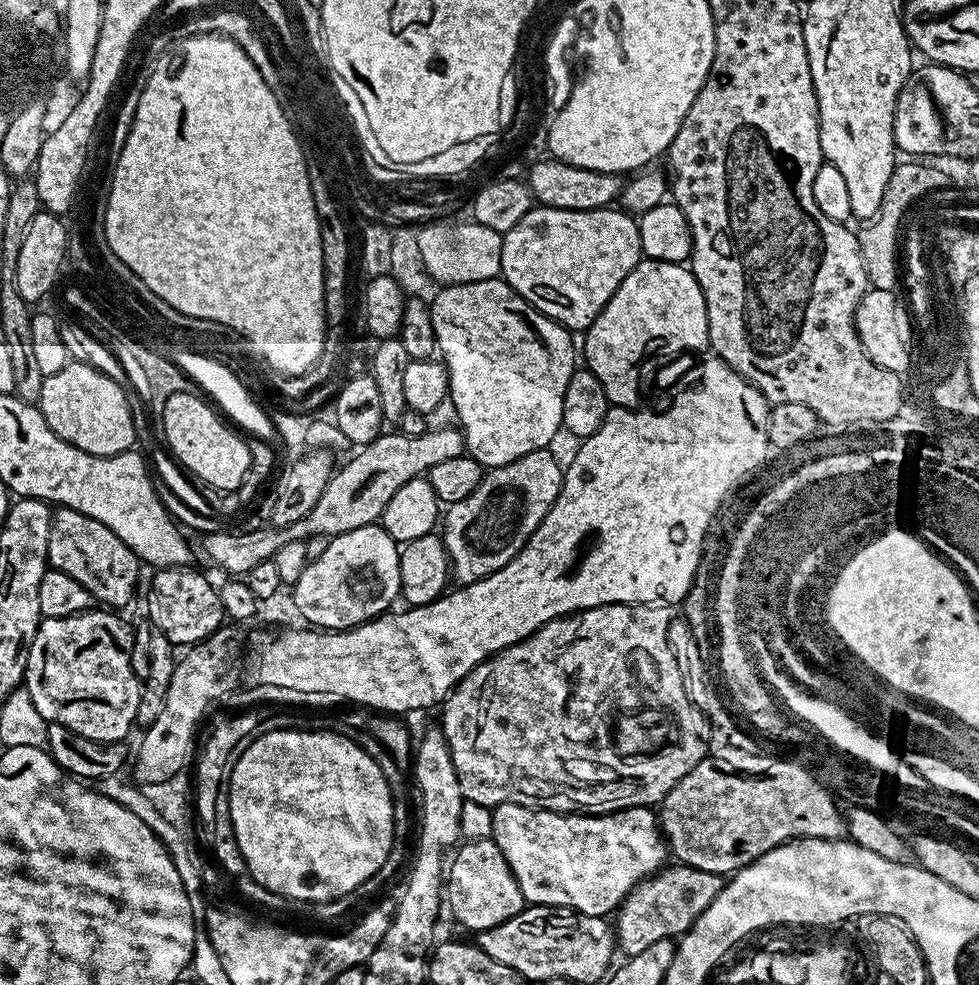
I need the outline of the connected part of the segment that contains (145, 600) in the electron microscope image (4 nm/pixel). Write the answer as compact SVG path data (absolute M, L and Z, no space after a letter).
M141 563L134 597L136 617L131 617L130 620L132 629L132 669L140 683L136 724L141 729L150 727L158 718L158 714L162 714L162 705L166 702L166 690L170 690L170 674L174 674L176 669L176 660L174 655L172 656L174 646L168 641L166 634L162 634L162 630L158 630L158 622L154 618L155 603L152 587L157 571L154 565Z

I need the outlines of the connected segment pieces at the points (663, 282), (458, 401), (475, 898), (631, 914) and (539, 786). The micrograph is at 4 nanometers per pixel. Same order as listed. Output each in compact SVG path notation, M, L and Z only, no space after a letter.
M647 258L641 259L640 263L637 264L636 268L634 270L630 270L630 274L626 274L626 278L622 278L622 282L618 286L618 290L614 290L614 294L610 298L610 302L606 302L606 306L602 309L599 314L597 314L594 319L592 319L592 325L587 328L587 330L583 333L584 336L584 348L582 344L582 360L583 363L588 367L589 370L592 371L594 374L594 378L598 378L598 382L602 382L602 390L606 390L606 398L608 399L609 405L618 407L618 408L631 408L635 409L637 407L636 404L640 400L640 367L643 366L644 360L648 360L651 358L651 356L656 356L661 352L664 356L670 356L669 358L676 358L681 355L681 353L684 354L690 354L686 352L700 352L703 350L703 348L707 349L709 347L708 342L708 315L706 314L706 302L704 301L704 295L702 294L702 290L698 286L698 282L696 281L695 276L692 275L691 271L683 263L679 264L671 264L670 262L666 262L665 260L649 260Z
M503 278L449 284L439 291L430 300L436 346L439 359L448 371L450 405L460 419L458 427L464 434L467 455L491 470L531 452L547 449L556 431L561 431L566 386L578 367L578 348L572 345L573 333L559 320L550 319L526 302Z
M468 840L461 843L455 852L456 857L453 860L451 857L446 872L446 904L452 907L457 922L469 928L469 933L475 934L490 926L498 926L525 908L526 901L516 875L510 870L502 850L498 850L495 840Z
M679 862L673 865L673 868L661 868L637 884L615 913L616 942L625 957L642 954L642 950L654 942L683 936L700 917L702 910L706 910L706 906L710 906L710 902L714 902L714 898L724 889L726 880L719 872L698 870Z
M603 604L597 608L587 608L584 612L573 612L570 616L559 616L539 628L534 635L494 653L475 670L466 673L464 679L449 692L442 705L444 737L465 801L491 809L499 804L514 802L527 808L546 808L550 812L569 814L577 810L591 810L596 814L617 811L616 802L612 802L612 724L620 724L624 718L680 718L680 722L684 724L694 724L701 716L690 692L688 696L680 660L668 641L668 631L672 628L672 612L671 607L660 604Z

